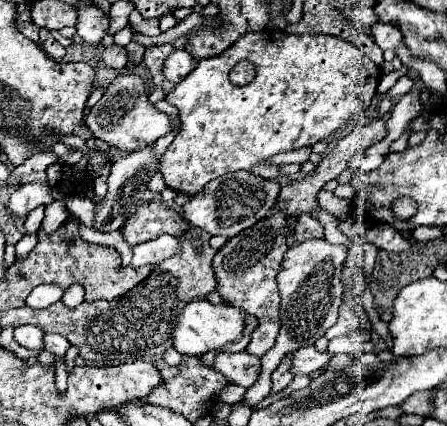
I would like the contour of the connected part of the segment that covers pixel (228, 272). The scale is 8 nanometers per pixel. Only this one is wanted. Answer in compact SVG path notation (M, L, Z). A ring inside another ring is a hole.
M276 200L270 216L258 220L254 226L230 238L214 256L218 294L228 304L244 308L244 312L258 318L258 326L254 328L250 344L246 346L246 352L258 358L264 356L276 344L276 336L280 332L280 294L278 294L276 276L280 272L282 258L288 250L286 222L288 222L288 212L280 204L280 200Z

